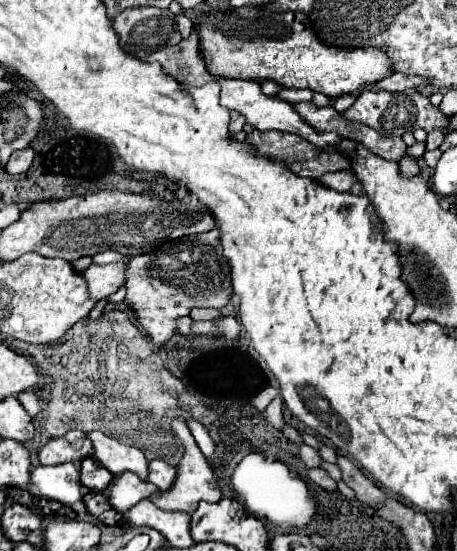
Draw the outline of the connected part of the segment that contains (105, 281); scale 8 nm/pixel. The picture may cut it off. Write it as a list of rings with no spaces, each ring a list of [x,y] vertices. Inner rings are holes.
[[[92,263],[84,271],[80,271],[82,279],[88,285],[88,293],[94,301],[112,295],[124,283],[124,263],[110,263],[110,265],[96,265]]]

